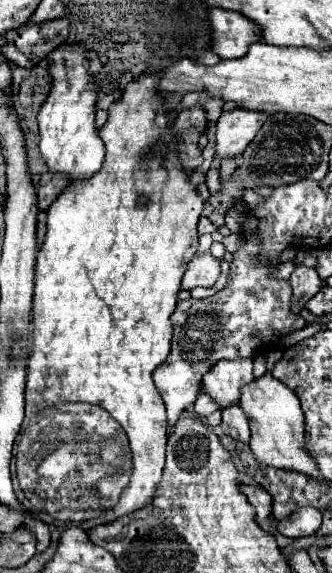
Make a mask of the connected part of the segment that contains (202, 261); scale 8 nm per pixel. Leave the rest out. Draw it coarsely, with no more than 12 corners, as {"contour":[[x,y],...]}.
{"contour":[[209,253],[189,261],[181,289],[213,287],[221,263]]}

